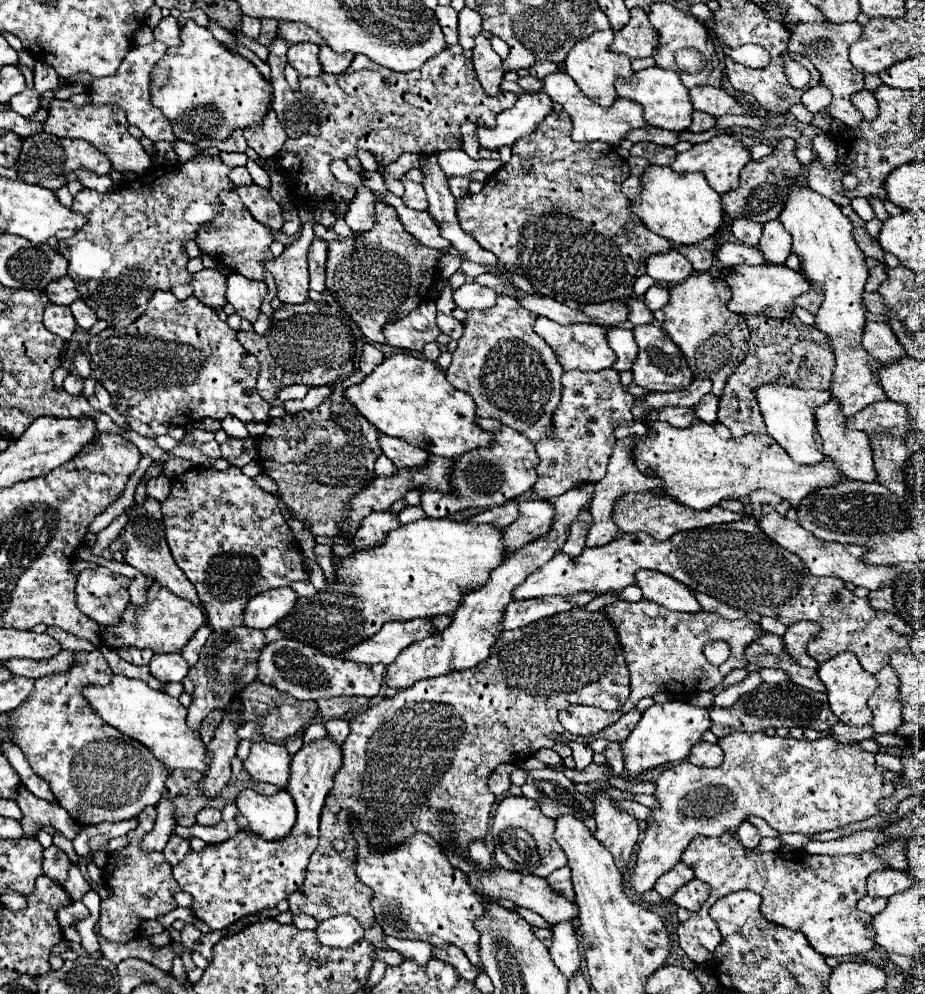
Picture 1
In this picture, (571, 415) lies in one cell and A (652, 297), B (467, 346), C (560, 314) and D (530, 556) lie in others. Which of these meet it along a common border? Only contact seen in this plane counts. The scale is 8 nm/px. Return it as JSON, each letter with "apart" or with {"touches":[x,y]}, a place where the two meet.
{"A":"apart","B":{"touches":[554,410]},"C":"apart","D":{"touches":[570,488]}}

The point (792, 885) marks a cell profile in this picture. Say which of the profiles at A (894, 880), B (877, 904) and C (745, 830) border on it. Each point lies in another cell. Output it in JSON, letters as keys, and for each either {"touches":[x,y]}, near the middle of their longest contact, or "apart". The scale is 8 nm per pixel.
{"A":{"touches":[869,875]},"B":{"touches":[861,909]},"C":{"touches":[742,844]}}

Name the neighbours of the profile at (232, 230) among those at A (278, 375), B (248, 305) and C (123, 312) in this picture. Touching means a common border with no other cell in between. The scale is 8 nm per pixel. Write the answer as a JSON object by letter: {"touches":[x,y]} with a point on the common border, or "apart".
{"A":{"touches":[267,329]},"B":{"touches":[255,280]},"C":{"touches":[218,212]}}

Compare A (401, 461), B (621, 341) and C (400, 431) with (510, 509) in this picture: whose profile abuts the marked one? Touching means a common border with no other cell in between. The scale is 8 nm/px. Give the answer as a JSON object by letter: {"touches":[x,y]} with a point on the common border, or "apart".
{"A":"apart","B":"apart","C":"apart"}

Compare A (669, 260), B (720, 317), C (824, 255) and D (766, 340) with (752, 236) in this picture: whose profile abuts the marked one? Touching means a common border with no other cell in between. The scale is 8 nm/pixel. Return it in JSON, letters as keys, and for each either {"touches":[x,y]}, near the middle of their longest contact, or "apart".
{"A":"apart","B":"apart","C":"apart","D":"apart"}

